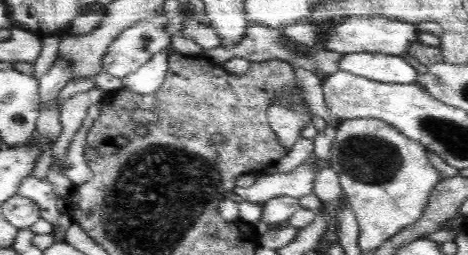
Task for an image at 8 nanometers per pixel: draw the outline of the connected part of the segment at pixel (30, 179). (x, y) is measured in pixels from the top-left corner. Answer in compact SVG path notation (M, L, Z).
M28 175L23 178L17 194L32 200L38 206L40 216L50 224L58 220L60 214L57 211L57 204L61 200L54 193L53 186L48 181Z

